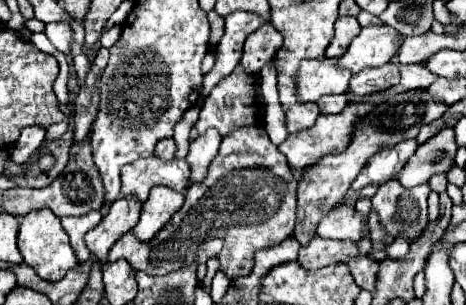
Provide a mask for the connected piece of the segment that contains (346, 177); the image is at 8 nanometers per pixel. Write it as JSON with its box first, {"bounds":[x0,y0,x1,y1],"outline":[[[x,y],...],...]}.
{"bounds":[293,92,449,246],"outline":[[[425,92],[425,102],[385,102],[373,108],[373,114],[369,114],[367,118],[363,118],[353,134],[353,142],[351,146],[337,156],[325,156],[321,158],[315,166],[311,166],[309,170],[305,170],[305,176],[299,180],[299,188],[297,188],[297,226],[293,236],[297,238],[297,242],[301,246],[307,246],[309,240],[317,234],[317,224],[319,220],[341,202],[341,198],[345,196],[345,192],[349,190],[353,178],[361,172],[361,168],[365,166],[365,162],[377,154],[383,148],[391,148],[403,140],[415,138],[419,134],[419,128],[423,124],[431,124],[433,120],[441,118],[445,114],[449,106],[445,106],[445,102],[437,102],[435,98],[431,98]]]}

